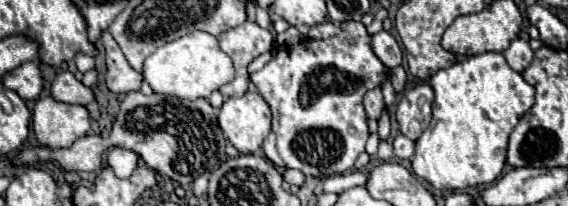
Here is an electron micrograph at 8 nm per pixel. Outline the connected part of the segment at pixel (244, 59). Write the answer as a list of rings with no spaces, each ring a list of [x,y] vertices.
[[[246,20],[238,28],[224,32],[218,40],[220,40],[220,48],[232,58],[234,68],[236,68],[234,80],[224,84],[220,88],[220,92],[224,94],[224,98],[242,96],[250,86],[248,64],[256,56],[260,56],[272,48],[272,34],[264,28],[260,28],[256,22]]]

